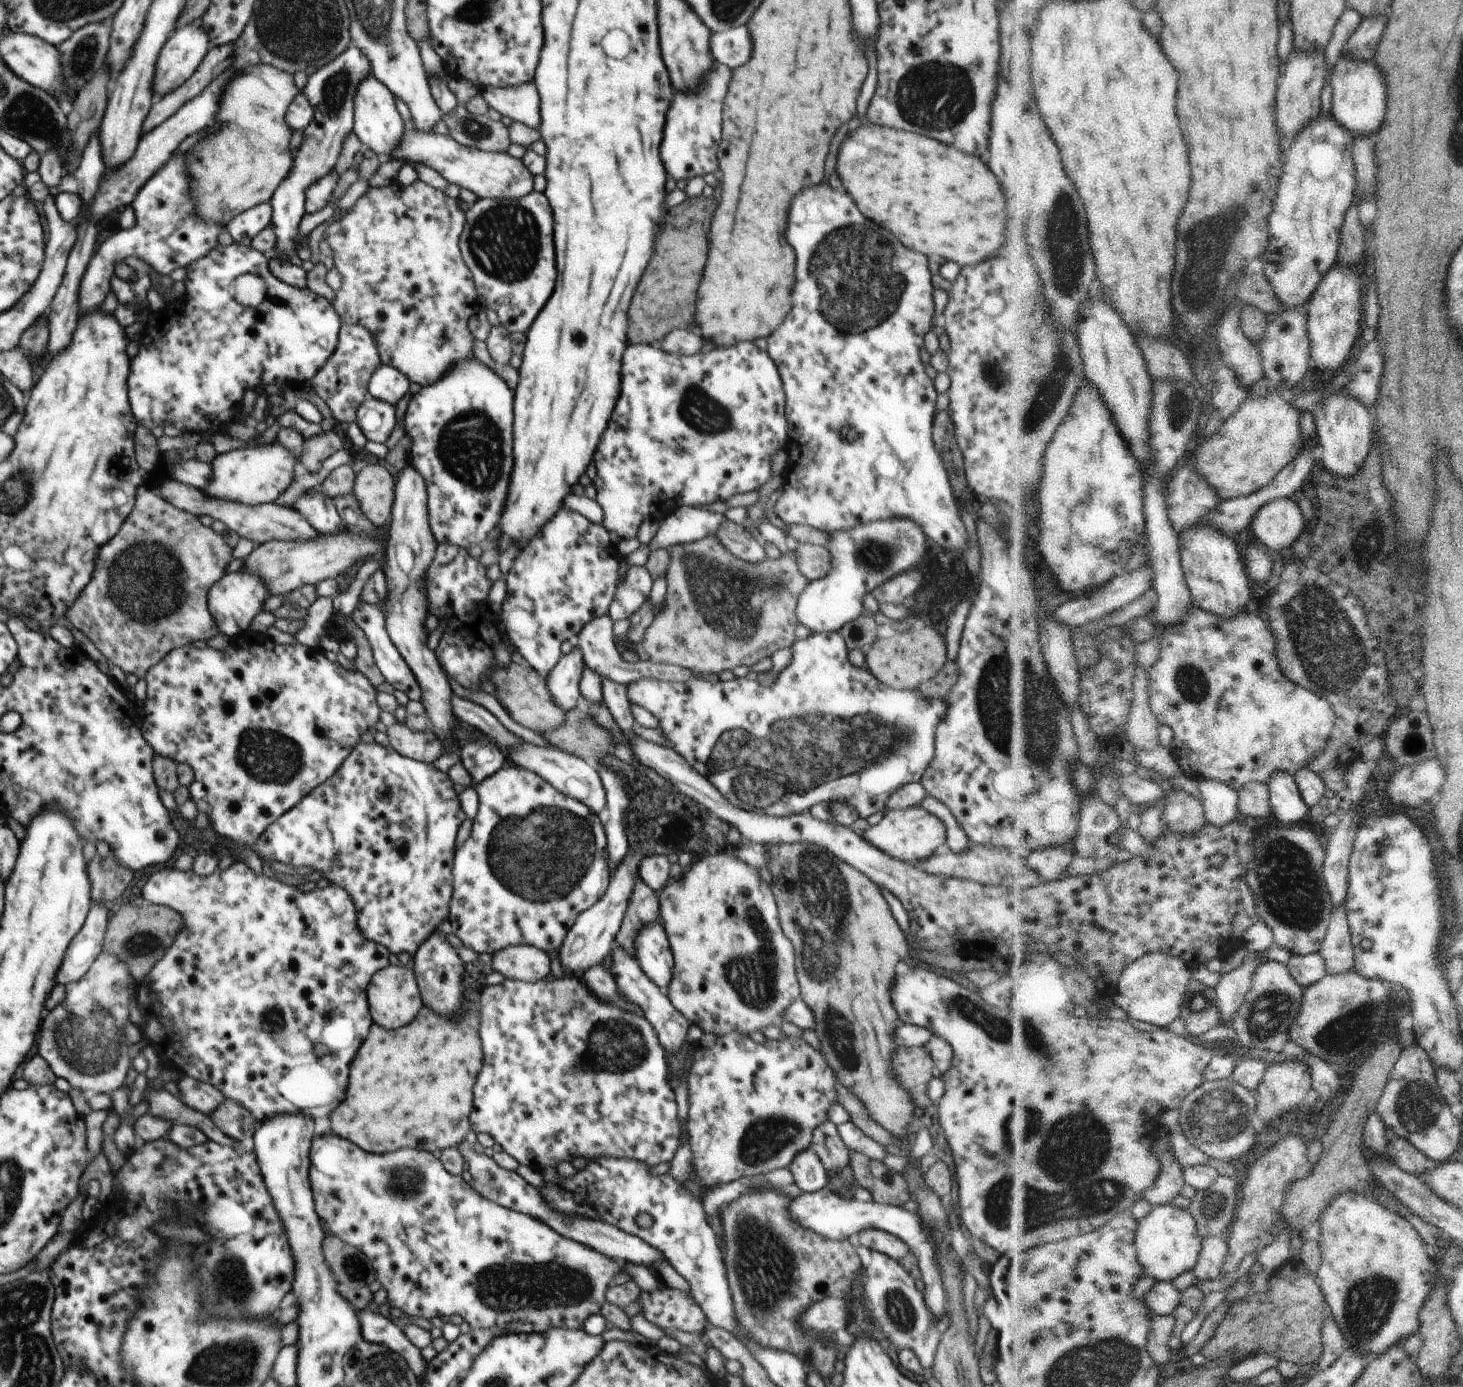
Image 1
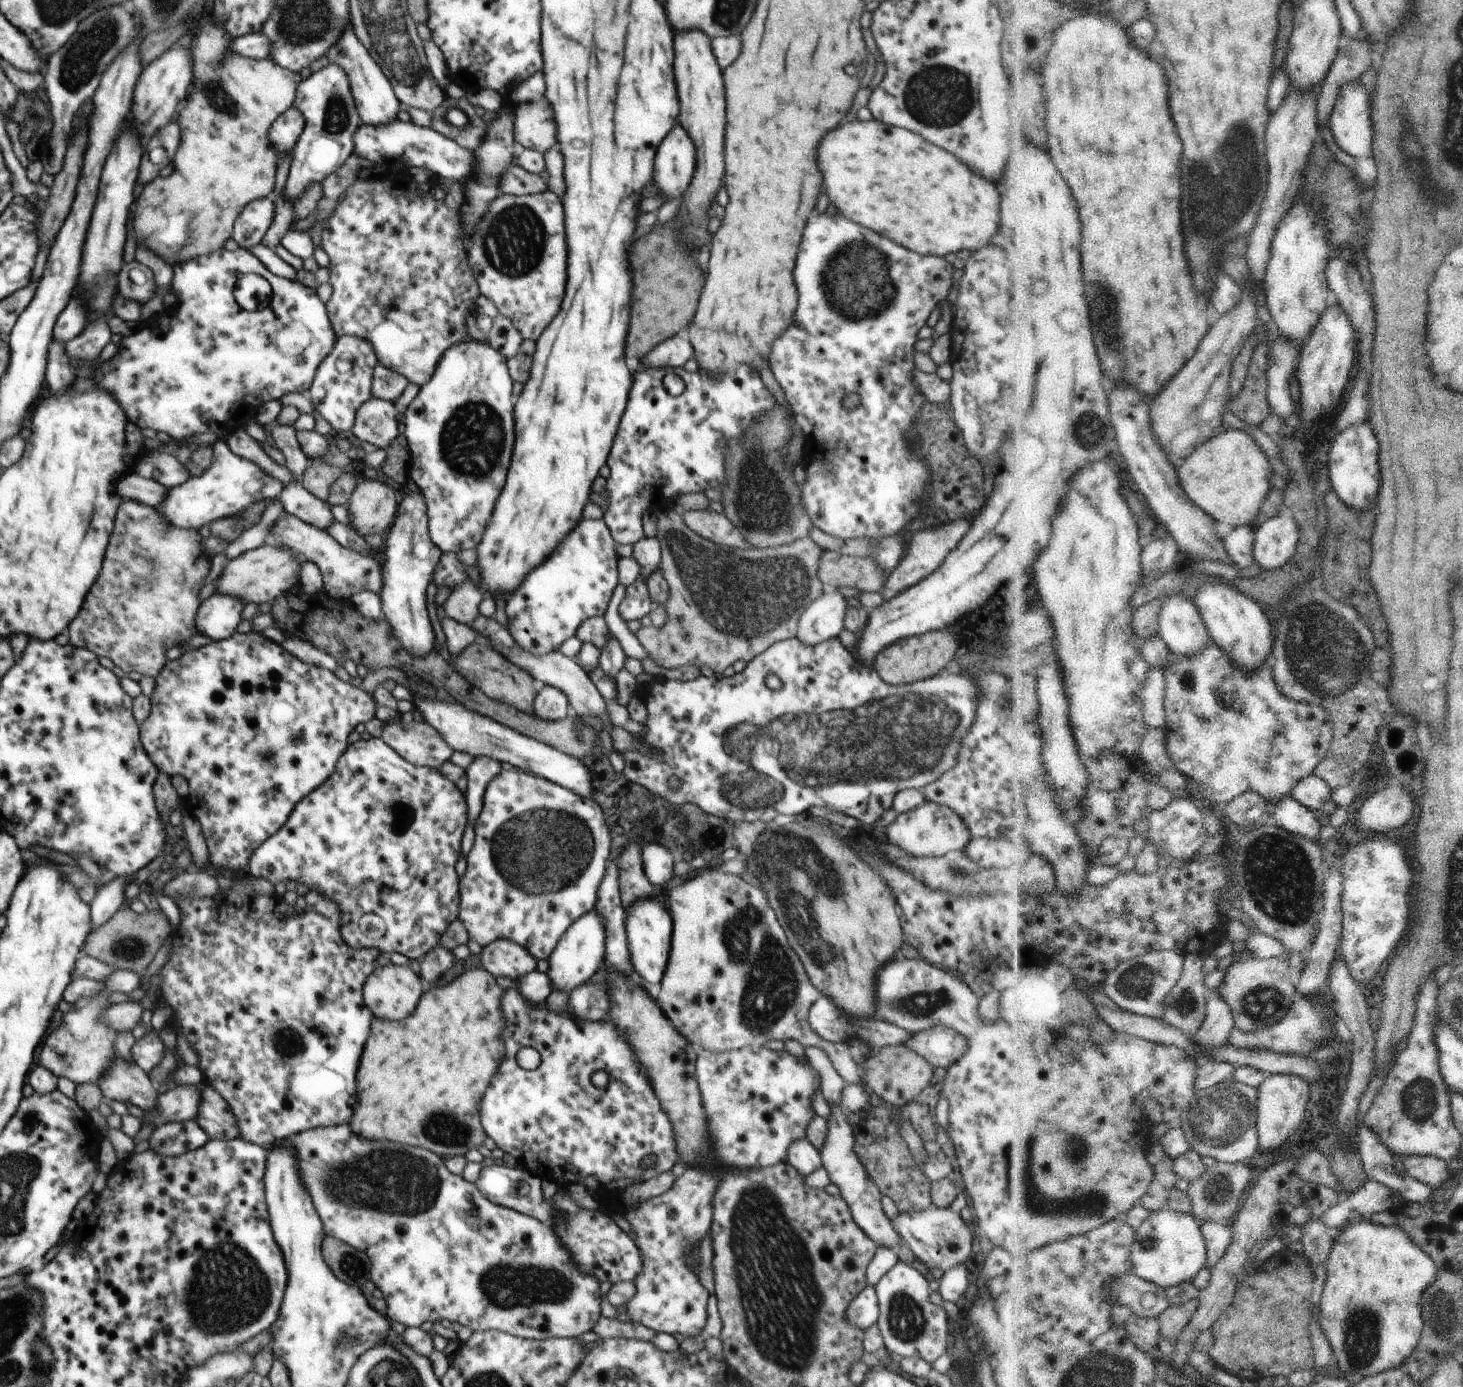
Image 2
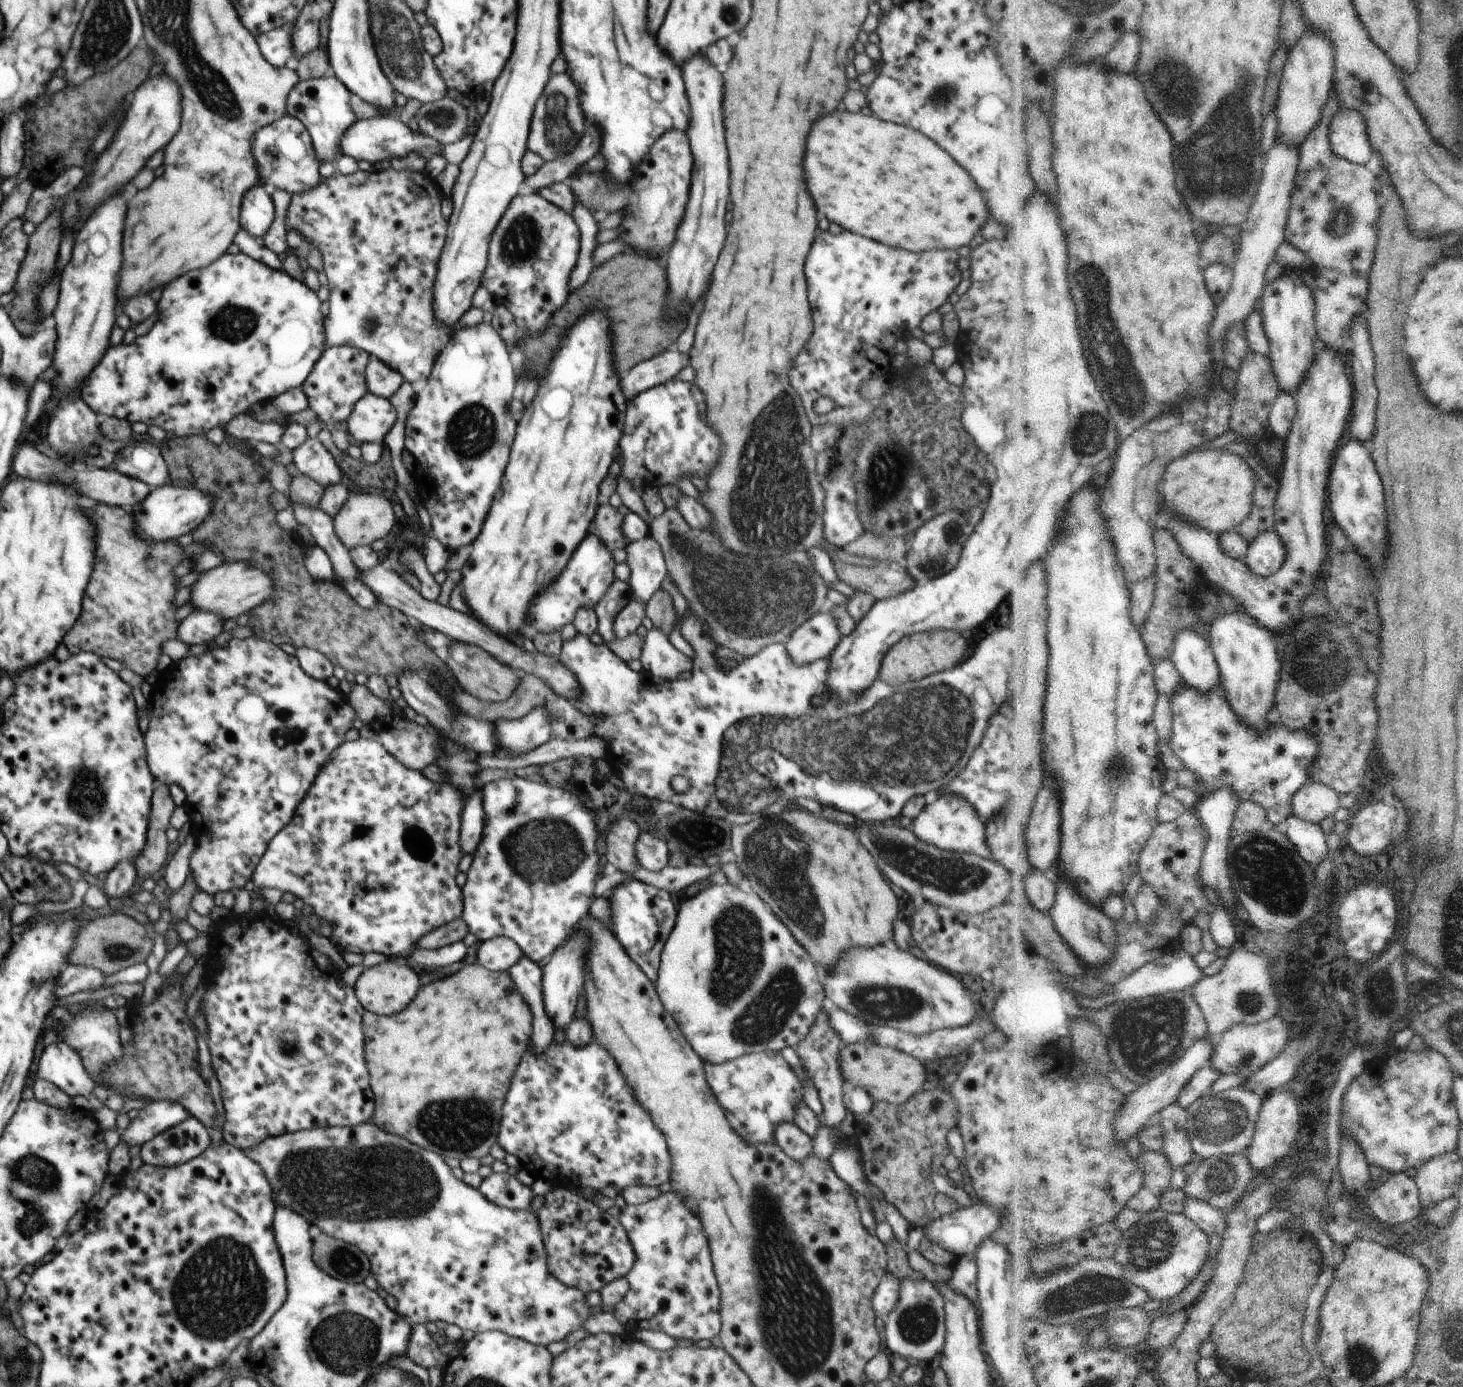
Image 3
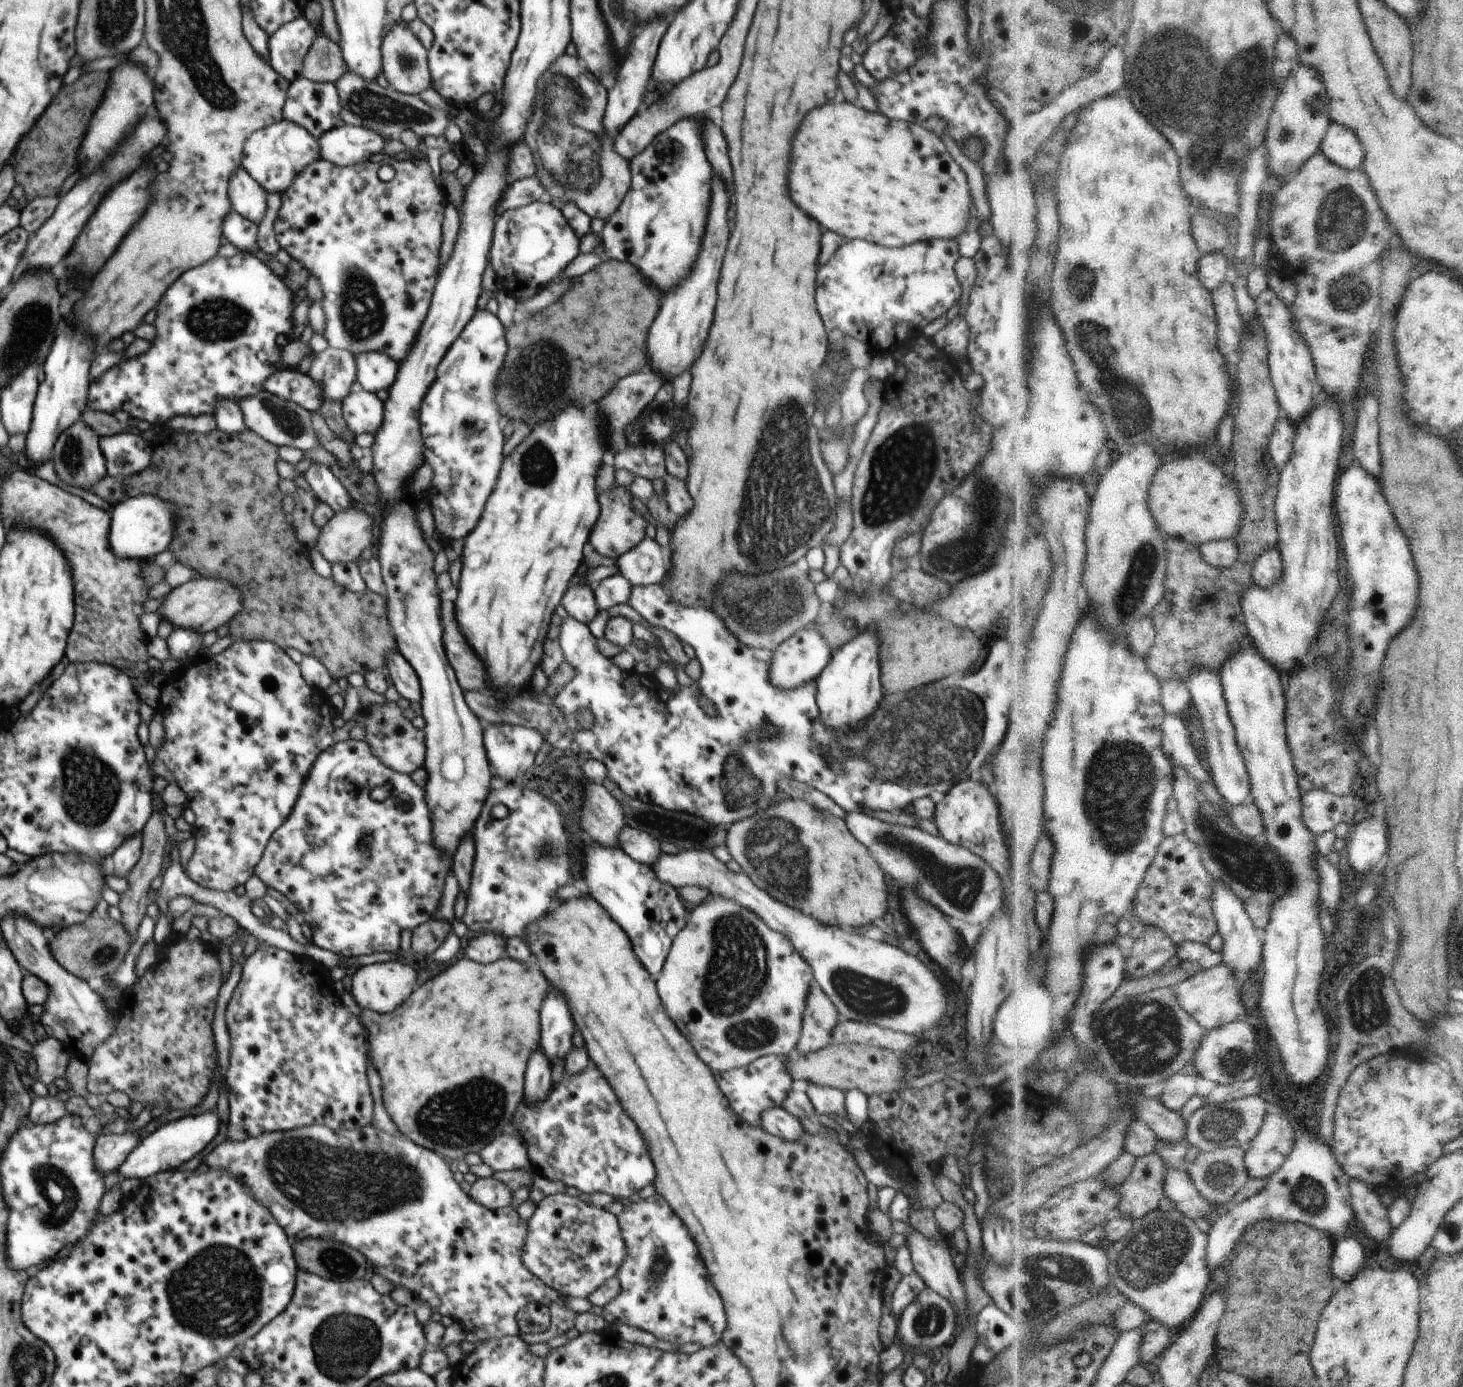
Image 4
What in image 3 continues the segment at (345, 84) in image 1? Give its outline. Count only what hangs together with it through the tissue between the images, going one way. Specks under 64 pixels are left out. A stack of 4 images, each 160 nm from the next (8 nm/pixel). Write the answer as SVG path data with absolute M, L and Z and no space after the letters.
M328 70L327 74L319 79L298 81L287 98L286 114L293 115L307 129L311 136L313 147L321 162L336 162L342 156L340 139L346 129L358 120L352 112L349 103L350 91Z

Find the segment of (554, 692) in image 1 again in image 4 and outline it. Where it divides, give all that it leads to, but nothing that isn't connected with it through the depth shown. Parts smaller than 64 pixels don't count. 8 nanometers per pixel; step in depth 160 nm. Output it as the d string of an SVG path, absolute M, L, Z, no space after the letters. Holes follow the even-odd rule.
M508 723L494 724L484 730L484 746L488 760L498 778L517 783L534 764L534 758L544 742L543 736L534 729ZM498 730L502 742L498 742Z

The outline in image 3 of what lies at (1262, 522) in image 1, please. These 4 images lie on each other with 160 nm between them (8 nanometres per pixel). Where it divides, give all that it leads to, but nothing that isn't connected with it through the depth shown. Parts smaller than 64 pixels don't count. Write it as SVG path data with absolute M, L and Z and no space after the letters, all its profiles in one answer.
M1277 530L1260 536L1251 546L1247 563L1256 577L1263 579L1278 574L1288 560L1288 547Z

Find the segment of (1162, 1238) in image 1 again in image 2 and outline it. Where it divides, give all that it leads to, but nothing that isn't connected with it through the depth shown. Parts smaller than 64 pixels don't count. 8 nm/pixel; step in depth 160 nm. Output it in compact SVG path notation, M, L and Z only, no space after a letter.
M1168 1206L1154 1214L1137 1229L1133 1248L1133 1272L1143 1279L1170 1288L1182 1282L1193 1282L1209 1264L1207 1236L1202 1222L1193 1213L1177 1212Z

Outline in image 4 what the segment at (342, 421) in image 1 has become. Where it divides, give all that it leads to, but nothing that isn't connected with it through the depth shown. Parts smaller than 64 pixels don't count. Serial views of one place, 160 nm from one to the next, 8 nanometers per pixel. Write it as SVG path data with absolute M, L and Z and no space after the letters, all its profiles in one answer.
M328 347L315 354L308 375L323 386L323 402L326 399L341 401L352 391L356 369L353 353Z

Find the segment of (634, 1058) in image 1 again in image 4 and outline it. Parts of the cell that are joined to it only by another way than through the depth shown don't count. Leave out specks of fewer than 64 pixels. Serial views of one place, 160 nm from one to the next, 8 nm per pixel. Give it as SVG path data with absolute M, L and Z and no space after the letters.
M589 1061L586 1068L573 1077L564 1074L560 1084L553 1082L551 1093L543 1101L534 1105L522 1101L513 1114L512 1123L525 1140L531 1168L542 1177L559 1180L580 1193L606 1192L626 1202L631 1194L653 1183L656 1169L641 1132L636 1130L636 1124L624 1112L608 1081L592 1062Z

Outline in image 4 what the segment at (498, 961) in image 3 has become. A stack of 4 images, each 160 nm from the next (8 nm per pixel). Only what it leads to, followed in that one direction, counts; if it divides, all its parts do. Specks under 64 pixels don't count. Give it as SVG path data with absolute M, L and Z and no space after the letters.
M478 932L469 936L468 946L464 948L466 958L482 964L496 962L505 954L505 940L503 936L496 936L489 932Z

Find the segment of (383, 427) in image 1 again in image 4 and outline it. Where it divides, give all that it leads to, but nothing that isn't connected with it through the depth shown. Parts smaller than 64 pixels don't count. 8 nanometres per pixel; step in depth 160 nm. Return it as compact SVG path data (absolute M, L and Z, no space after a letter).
M356 387L342 400L342 414L347 428L355 436L375 434L383 419L384 403L375 393Z

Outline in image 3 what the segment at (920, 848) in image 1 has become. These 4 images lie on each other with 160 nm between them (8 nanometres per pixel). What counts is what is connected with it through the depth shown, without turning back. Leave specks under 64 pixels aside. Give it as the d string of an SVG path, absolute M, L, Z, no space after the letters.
M943 792L933 804L926 804L922 812L914 819L912 830L921 841L942 850L970 853L992 859L993 852L987 843L985 826L986 823L965 798L954 793Z

